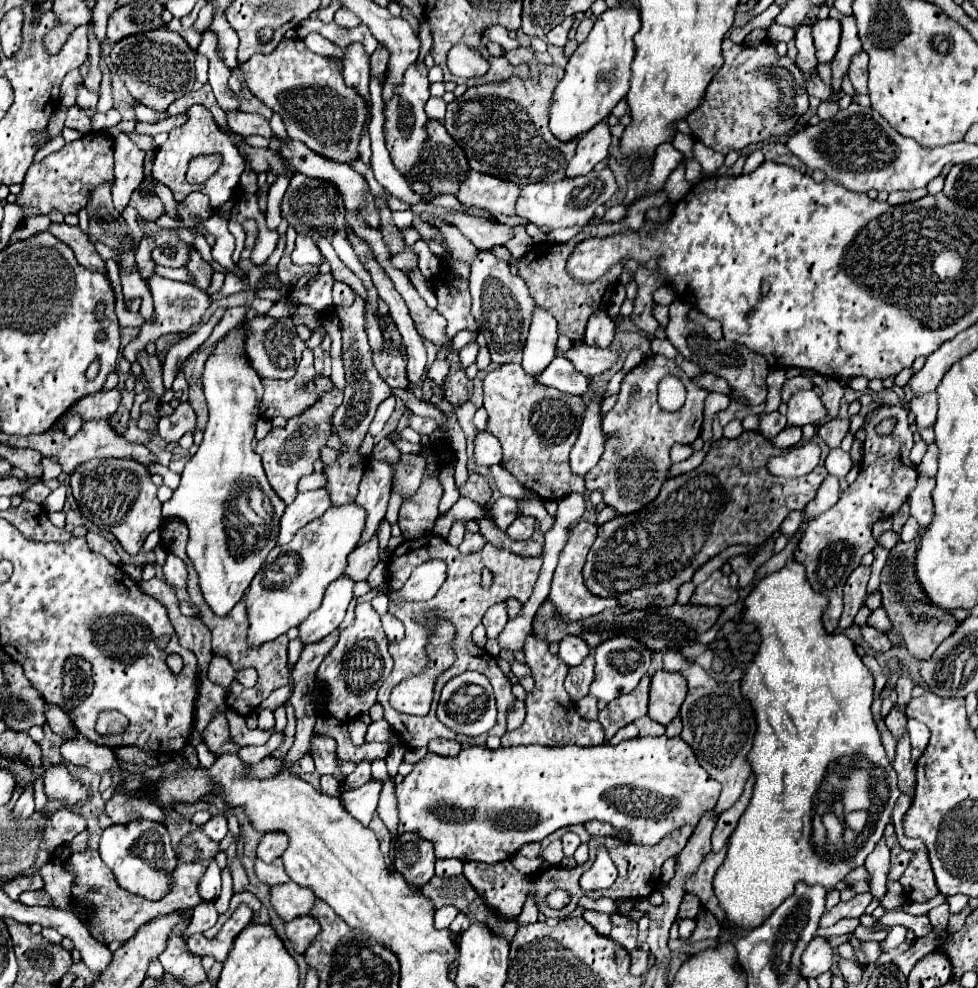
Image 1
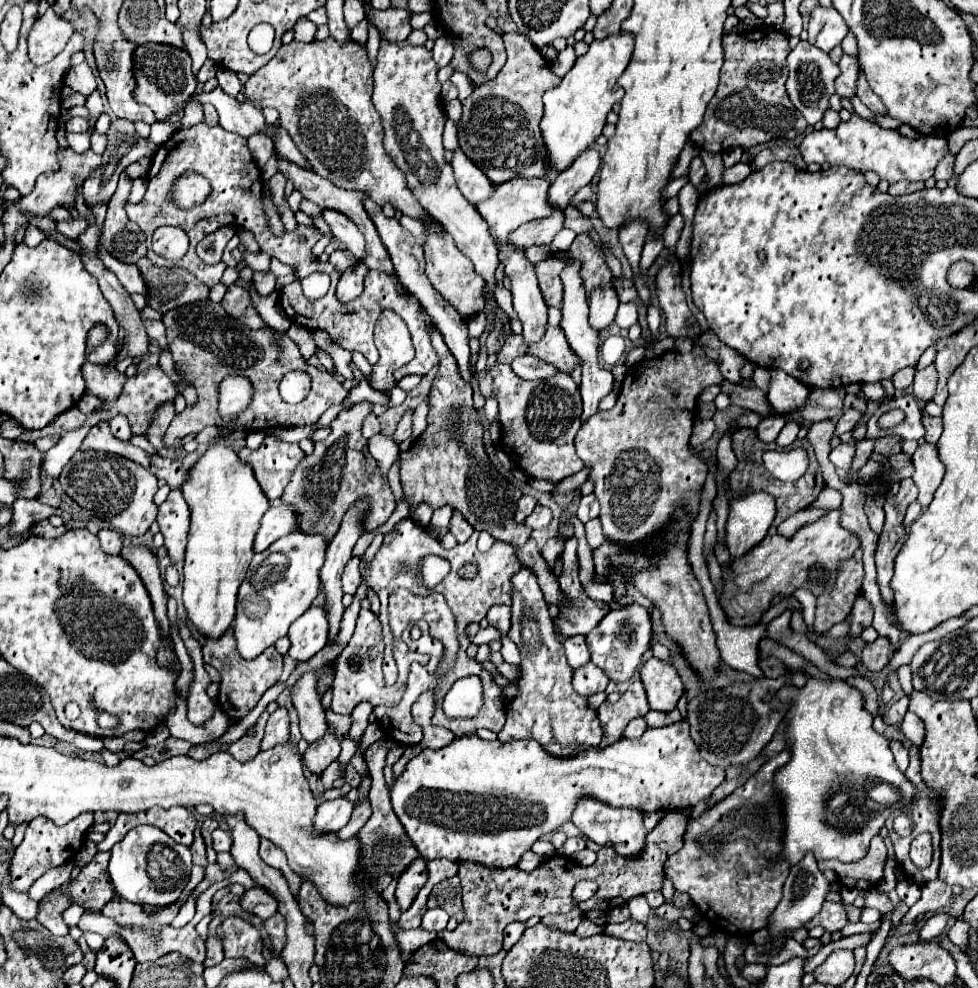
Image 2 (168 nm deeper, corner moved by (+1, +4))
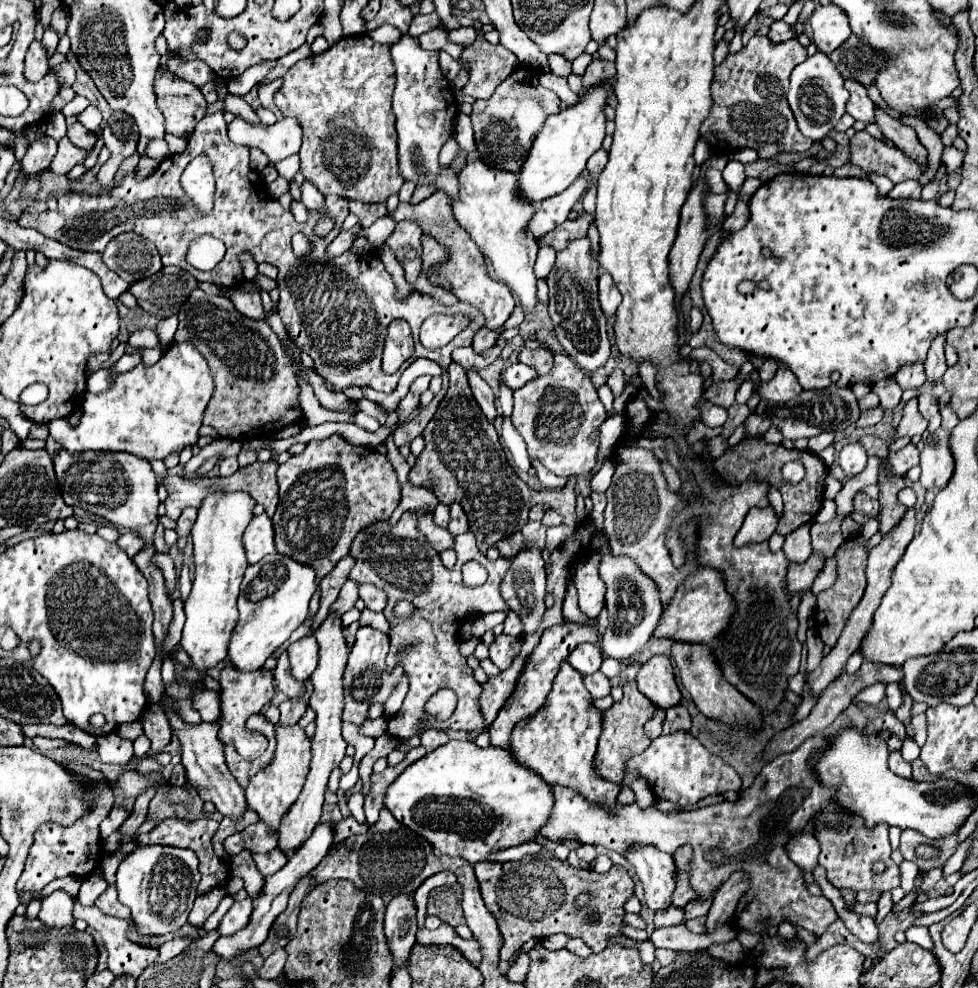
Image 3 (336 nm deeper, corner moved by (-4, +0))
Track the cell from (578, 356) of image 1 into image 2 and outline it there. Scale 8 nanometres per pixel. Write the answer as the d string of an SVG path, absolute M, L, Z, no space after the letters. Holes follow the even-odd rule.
M548 326L544 338L538 344L530 346L528 352L542 358L544 362L556 364L566 374L572 374L572 370L576 366L580 366L578 354L570 348L570 344L566 344L566 336L564 336L562 328Z

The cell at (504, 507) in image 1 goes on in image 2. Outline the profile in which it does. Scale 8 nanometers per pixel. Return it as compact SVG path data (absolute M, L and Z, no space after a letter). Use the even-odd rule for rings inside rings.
M522 496L522 498L518 500L518 508L516 508L516 516L514 516L514 520L522 522L522 520L526 518L526 514L530 514L530 512L534 510L534 506L536 506L536 502L534 502L532 496Z

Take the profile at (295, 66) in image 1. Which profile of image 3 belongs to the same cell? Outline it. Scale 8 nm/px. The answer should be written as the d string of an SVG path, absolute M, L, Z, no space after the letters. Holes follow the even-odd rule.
M367 34L345 36L329 50L297 62L285 74L285 84L275 94L275 104L283 116L299 120L303 128L303 146L299 152L301 172L319 192L359 202L385 202L389 194L399 192L405 180L397 168L397 132L395 114L391 112L393 88L395 66L391 64L389 44L373 42Z

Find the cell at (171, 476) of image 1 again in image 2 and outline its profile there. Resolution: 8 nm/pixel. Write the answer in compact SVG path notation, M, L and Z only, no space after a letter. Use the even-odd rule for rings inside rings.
M172 490L158 506L158 524L160 532L164 534L164 546L168 550L168 558L172 564L178 564L184 560L184 548L186 548L186 534L190 526L190 510L188 504L182 498L180 490Z

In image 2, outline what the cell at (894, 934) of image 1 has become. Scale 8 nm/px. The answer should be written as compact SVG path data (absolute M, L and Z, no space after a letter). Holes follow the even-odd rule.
M936 878L932 880L932 884L926 884L926 888L922 888L922 898L910 907L901 923L913 923L922 914L936 914L942 908L948 908L950 902L952 902L952 890L944 882L938 882Z

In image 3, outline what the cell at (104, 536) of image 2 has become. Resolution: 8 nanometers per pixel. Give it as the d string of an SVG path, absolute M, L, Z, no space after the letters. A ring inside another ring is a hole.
M127 532L127 534L123 534L123 536L117 540L117 546L119 546L121 550L125 550L129 558L133 558L137 552L141 552L141 550L145 548L145 540L139 538L139 536L133 534L133 532Z

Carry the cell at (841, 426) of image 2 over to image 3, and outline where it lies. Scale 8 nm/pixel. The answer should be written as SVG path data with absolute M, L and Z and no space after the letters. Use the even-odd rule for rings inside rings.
M881 406L871 408L871 410L863 410L863 412L861 412L861 418L859 418L859 422L857 422L857 428L875 426L875 424L883 418L883 414L885 414L885 410L883 410Z

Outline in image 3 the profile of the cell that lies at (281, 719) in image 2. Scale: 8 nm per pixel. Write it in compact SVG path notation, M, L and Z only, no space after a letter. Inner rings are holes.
M311 680L305 682L305 694L301 698L289 698L283 704L279 704L279 710L281 710L279 726L293 726L299 722L299 718L309 706L309 694L311 694Z

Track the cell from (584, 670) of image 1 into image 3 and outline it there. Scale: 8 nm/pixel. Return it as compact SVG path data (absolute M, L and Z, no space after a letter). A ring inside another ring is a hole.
M595 672L591 676L585 676L585 688L589 690L591 698L603 698L603 696L609 696L609 690L611 690L611 682L607 676L603 676L601 672Z

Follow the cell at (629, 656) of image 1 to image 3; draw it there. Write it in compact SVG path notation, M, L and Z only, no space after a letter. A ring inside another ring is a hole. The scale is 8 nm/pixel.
M611 552L603 554L599 576L607 586L605 606L609 610L609 628L603 636L601 650L603 656L623 660L649 642L651 632L663 614L663 606L659 604L659 592L655 592L655 584L651 584L651 580L647 580L647 576L635 568L635 562L627 560L627 556L613 556Z

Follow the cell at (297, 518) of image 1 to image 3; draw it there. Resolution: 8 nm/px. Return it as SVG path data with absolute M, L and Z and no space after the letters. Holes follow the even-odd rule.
M261 514L251 520L247 532L243 532L243 546L247 552L247 562L255 564L263 556L275 552L273 542L273 522L267 514Z

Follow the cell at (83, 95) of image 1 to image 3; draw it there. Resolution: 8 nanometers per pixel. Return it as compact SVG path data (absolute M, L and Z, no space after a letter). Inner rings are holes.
M75 96L69 104L65 104L65 108L61 110L65 116L77 116L81 114L85 108L89 106L89 100L85 96Z

